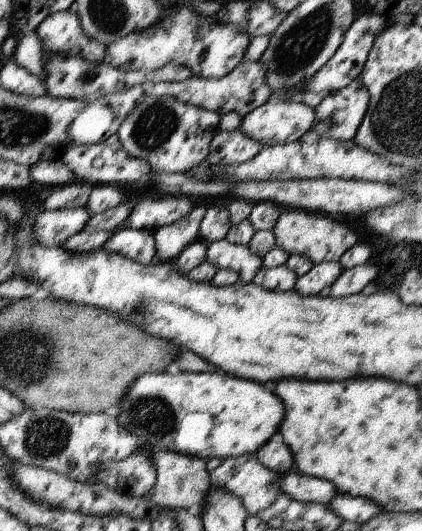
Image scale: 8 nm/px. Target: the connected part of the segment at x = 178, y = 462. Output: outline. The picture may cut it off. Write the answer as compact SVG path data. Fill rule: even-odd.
M158 450L148 453L151 464L155 467L155 486L143 498L147 502L155 502L155 505L165 509L187 510L187 508L201 507L205 502L205 496L209 492L210 480L208 478L205 463L202 459L193 458L190 455L176 453L169 450Z

